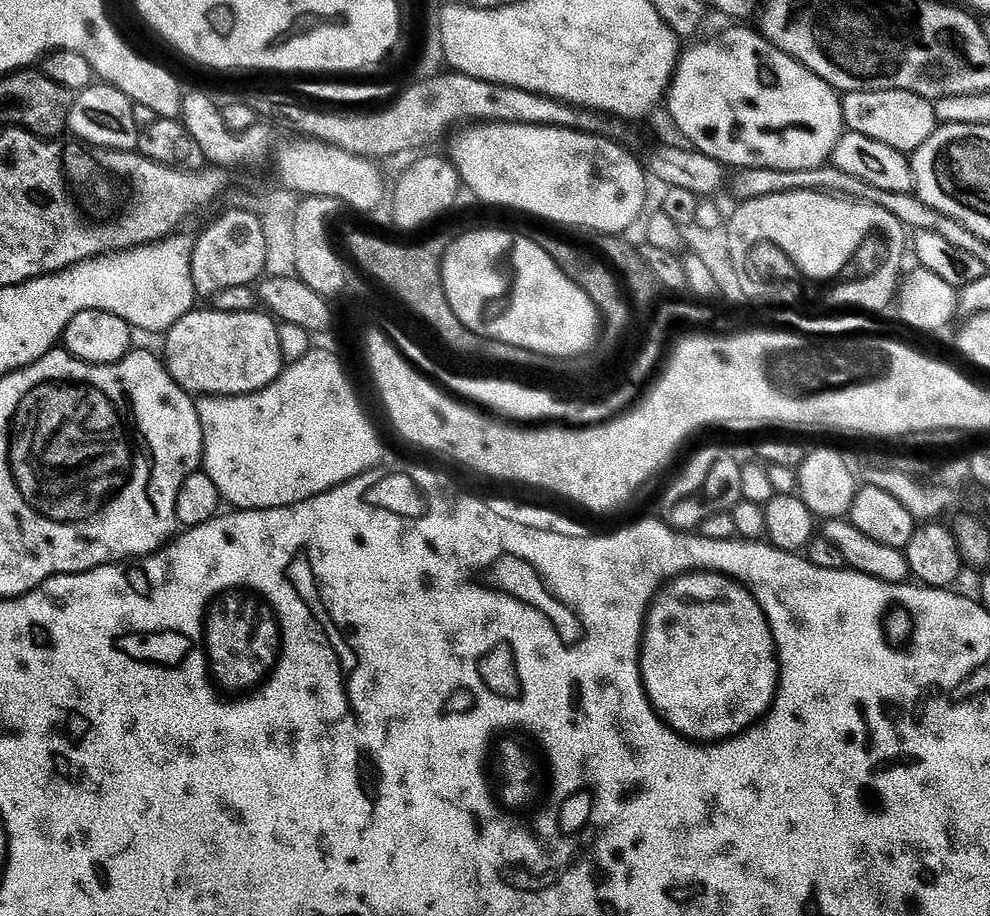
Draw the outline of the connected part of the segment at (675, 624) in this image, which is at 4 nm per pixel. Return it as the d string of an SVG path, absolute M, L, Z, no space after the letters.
M686 572L682 576L675 576L673 580L665 580L660 585L660 589L650 598L646 610L640 612L640 621L637 622L636 629L634 629L634 646L630 659L632 664L628 673L632 676L638 698L644 700L648 711L665 728L689 742L703 746L738 736L751 728L772 707L772 698L778 679L778 665L774 659L774 649L764 613L760 611L748 589L737 584L736 581L728 579L727 576L706 572Z

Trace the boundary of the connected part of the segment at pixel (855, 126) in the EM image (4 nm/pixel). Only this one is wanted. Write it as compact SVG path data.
M854 91L847 92L839 101L841 119L845 127L859 136L880 142L896 152L911 154L929 140L938 125L933 118L933 103L920 100L908 92Z

